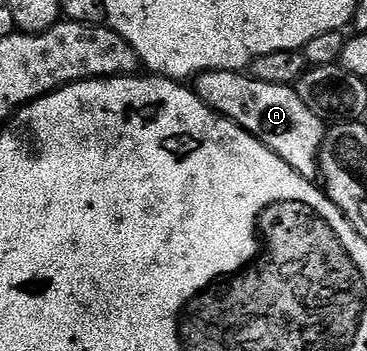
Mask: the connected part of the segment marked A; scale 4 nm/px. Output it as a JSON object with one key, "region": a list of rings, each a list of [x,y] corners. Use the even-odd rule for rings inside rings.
{"region":[[[215,70],[214,72],[203,72],[195,80],[195,91],[199,99],[211,109],[225,116],[232,124],[238,124],[245,132],[255,137],[263,146],[267,146],[291,170],[298,172],[304,180],[316,181],[319,176],[319,157],[321,147],[325,141],[327,131],[326,121],[320,120],[307,106],[303,106],[303,98],[299,98],[296,87],[279,86],[271,82],[259,82],[245,72],[228,72],[227,70]]]}

